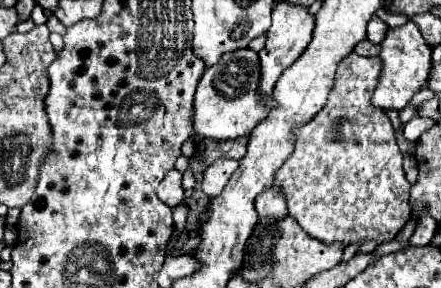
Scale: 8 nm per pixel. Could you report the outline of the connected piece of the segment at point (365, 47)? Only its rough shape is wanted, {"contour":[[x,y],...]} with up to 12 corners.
{"contour":[[364,40],[354,48],[360,56],[378,56],[380,46]]}

